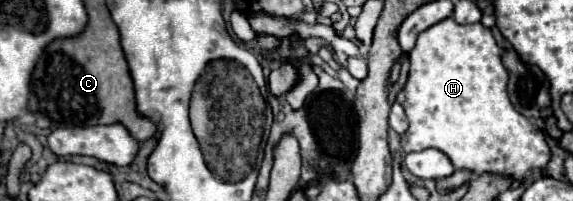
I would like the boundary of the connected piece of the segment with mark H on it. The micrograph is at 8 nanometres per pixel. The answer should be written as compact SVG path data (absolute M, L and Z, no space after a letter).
M445 18L419 34L409 60L411 70L405 84L407 100L403 104L409 118L409 128L401 136L401 146L405 152L437 148L449 156L455 168L465 168L475 174L495 172L501 176L513 176L515 180L521 180L531 170L543 168L549 162L551 152L543 132L511 106L507 96L509 74L501 64L501 48L497 46L491 30L481 22L461 26L453 18Z

